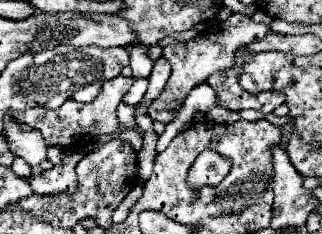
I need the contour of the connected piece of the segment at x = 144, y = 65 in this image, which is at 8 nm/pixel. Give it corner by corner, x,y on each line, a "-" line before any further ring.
138,42
130,44
126,50
130,54
130,68
134,72
132,78
146,78
146,76
150,76
154,62
150,60
148,50
142,44
138,44

